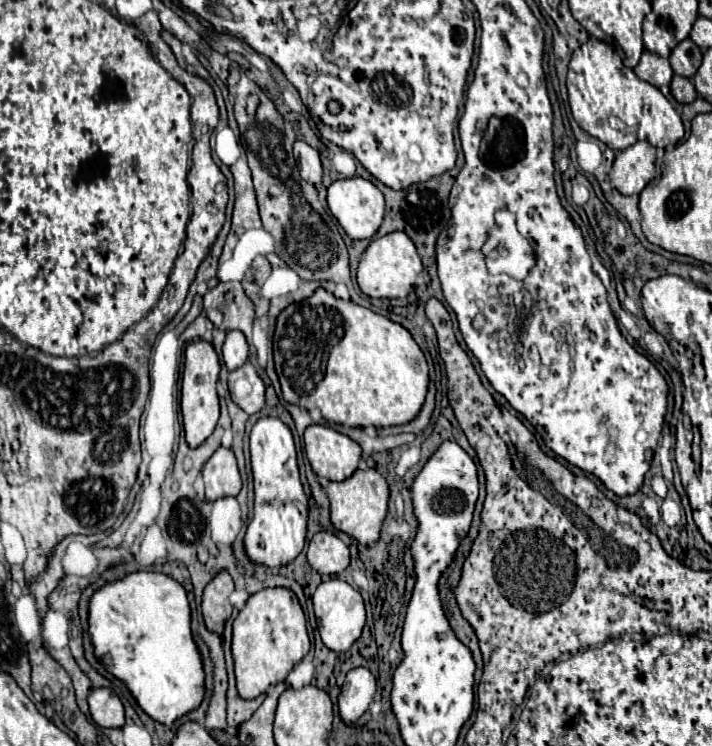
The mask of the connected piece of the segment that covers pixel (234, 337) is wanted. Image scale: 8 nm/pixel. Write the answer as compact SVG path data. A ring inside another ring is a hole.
M228 331L226 341L222 345L222 359L228 371L242 367L248 361L248 343L240 331Z

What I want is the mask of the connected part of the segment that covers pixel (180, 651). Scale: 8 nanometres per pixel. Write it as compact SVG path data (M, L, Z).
M136 571L104 583L88 601L88 635L96 659L116 679L124 681L136 703L154 721L172 725L184 713L196 709L204 697L204 669L190 631L190 607L184 587L164 573Z

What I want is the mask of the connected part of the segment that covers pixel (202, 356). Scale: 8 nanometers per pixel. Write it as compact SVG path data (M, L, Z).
M206 341L198 343L188 343L184 351L184 373L182 373L182 397L180 397L180 409L182 409L182 419L184 419L184 433L186 433L186 443L188 447L196 449L202 445L214 431L218 417L220 417L220 403L218 403L218 393L216 393L216 381L220 373L220 363L214 347Z

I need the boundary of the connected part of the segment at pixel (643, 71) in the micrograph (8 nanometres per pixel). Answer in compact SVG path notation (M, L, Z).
M644 51L640 57L640 63L634 67L634 73L638 73L640 79L652 83L654 87L668 87L672 81L672 67L668 63L668 59Z

